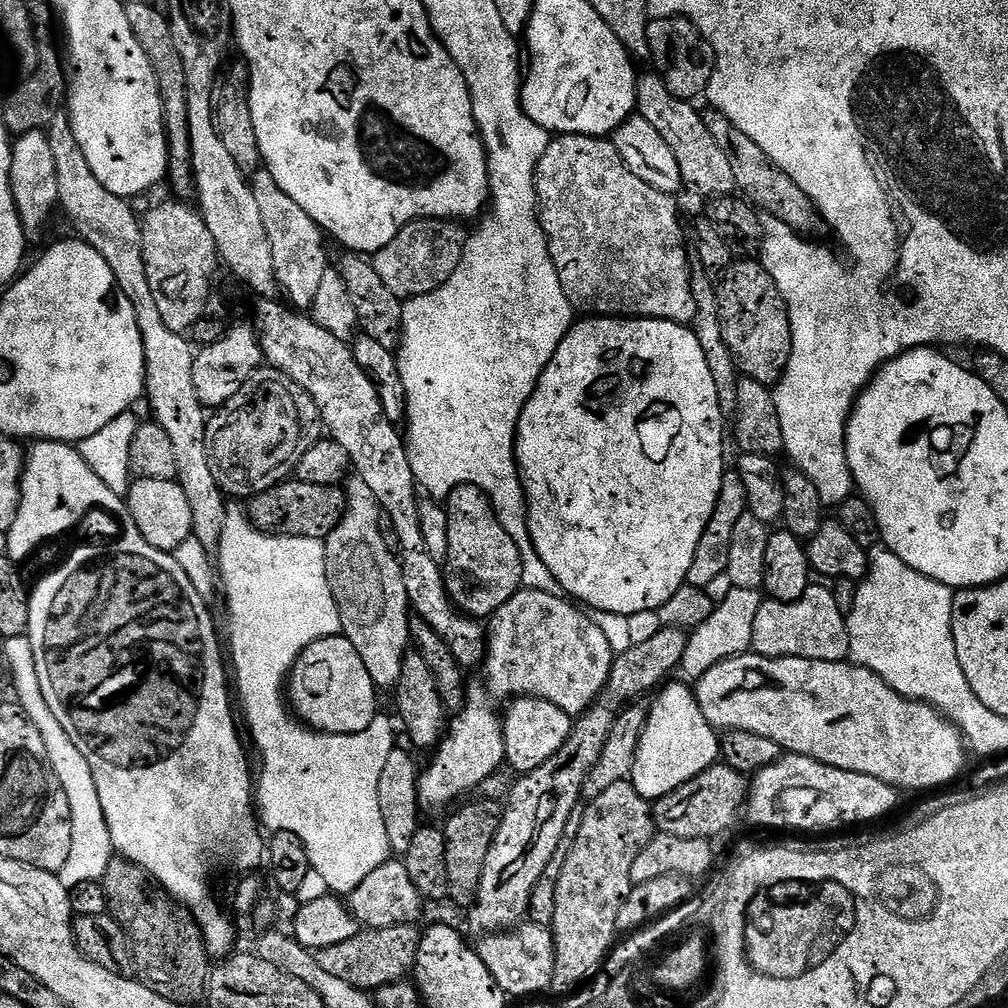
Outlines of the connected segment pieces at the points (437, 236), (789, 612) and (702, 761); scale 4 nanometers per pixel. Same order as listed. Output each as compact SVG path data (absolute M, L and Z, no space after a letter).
M416 220L371 257L378 278L402 302L438 290L462 262L466 232L454 220Z
M809 586L806 594L794 602L778 602L771 598L765 599L758 610L758 618L754 618L754 634L752 635L751 651L758 656L778 658L806 658L822 662L844 662L848 655L848 622L845 613L840 612L840 604L836 596L828 588Z
M673 682L661 687L653 704L649 705L647 725L635 751L630 779L638 794L649 802L670 794L721 757L719 733L706 722L695 691L689 685Z

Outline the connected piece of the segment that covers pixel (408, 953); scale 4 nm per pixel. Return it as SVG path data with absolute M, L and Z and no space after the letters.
M416 924L369 928L361 930L347 942L338 942L338 946L326 946L314 955L318 966L322 966L322 970L327 970L332 977L342 978L342 982L350 982L350 986L355 988L379 990L387 984L401 983L413 971L421 933Z

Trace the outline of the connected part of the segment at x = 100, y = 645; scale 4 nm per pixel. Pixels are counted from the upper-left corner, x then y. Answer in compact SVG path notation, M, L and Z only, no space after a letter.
M59 440L35 441L26 452L24 476L20 480L20 505L16 511L14 526L6 533L6 555L11 560L23 562L39 544L44 544L47 540L56 540L59 536L82 527L83 524L85 540L81 542L80 548L74 549L65 558L61 568L56 568L49 576L42 577L36 588L34 584L30 592L27 637L34 650L34 662L38 666L34 684L38 689L39 699L40 696L44 699L43 707L50 714L54 714L58 726L62 726L62 730L70 734L70 742L74 742L82 758L90 762L90 774L94 774L94 786L98 786L98 802L102 802L102 814L106 814L106 826L110 830L113 849L123 859L142 866L142 870L146 870L155 883L165 888L187 908L188 913L204 931L209 957L227 958L233 955L235 949L232 947L236 944L236 928L232 925L231 918L224 913L223 906L212 897L212 875L215 872L255 873L255 868L259 864L261 867L266 860L266 836L258 823L258 812L254 807L254 772L253 769L252 772L248 769L248 756L244 753L244 744L240 741L240 732L236 729L235 718L232 717L234 700L230 695L230 676L226 671L225 657L222 655L221 637L220 640L216 637L216 624L208 613L209 601L200 596L198 590L194 590L194 582L186 578L186 570L178 566L173 553L158 550L150 546L146 538L142 538L138 526L134 526L134 518L130 514L125 497L114 494L114 490L110 490L110 486L106 486L106 482L102 482L102 478L98 478L94 470L90 470L79 447Z

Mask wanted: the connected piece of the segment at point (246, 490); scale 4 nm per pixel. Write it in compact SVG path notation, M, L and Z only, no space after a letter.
M261 366L259 370L219 408L211 413L207 421L208 429L204 445L208 451L210 470L214 478L220 483L222 493L232 496L251 498L260 492L270 490L276 484L282 484L295 473L298 462L310 446L314 446L322 439L322 421L318 406L314 406L314 398L298 386L286 374L277 368Z

